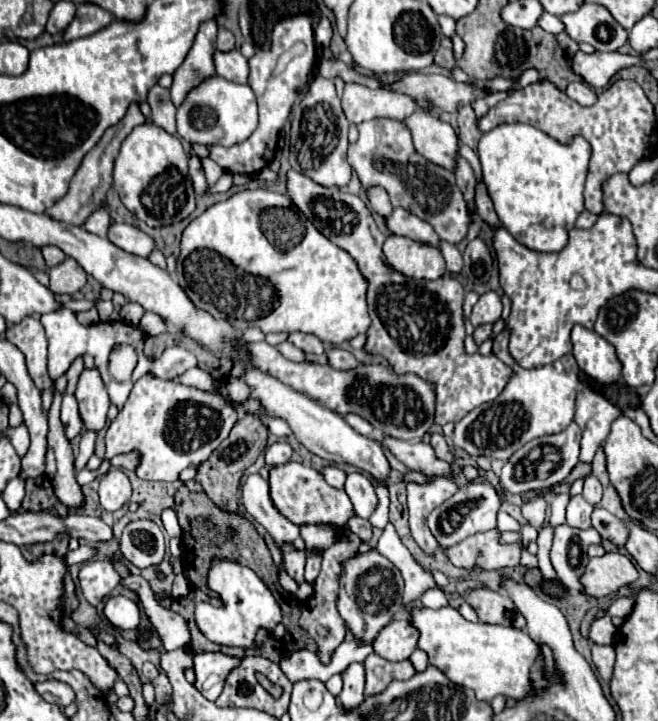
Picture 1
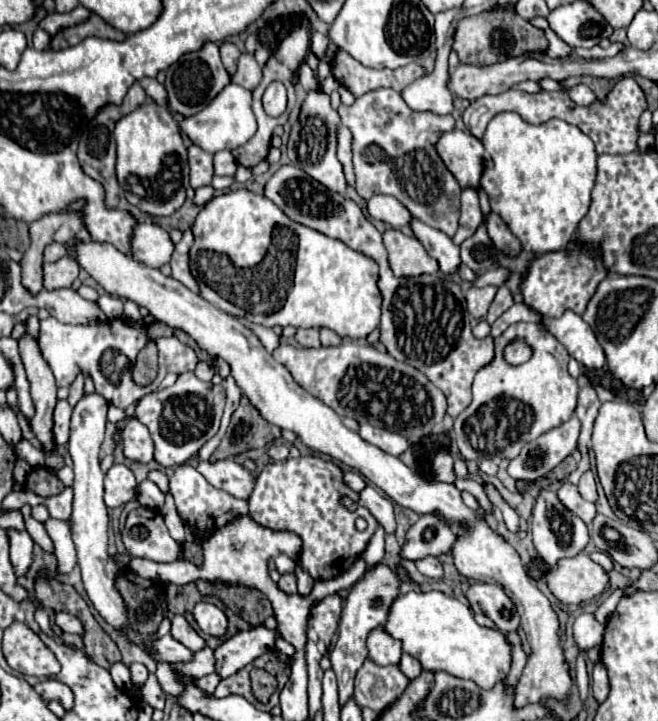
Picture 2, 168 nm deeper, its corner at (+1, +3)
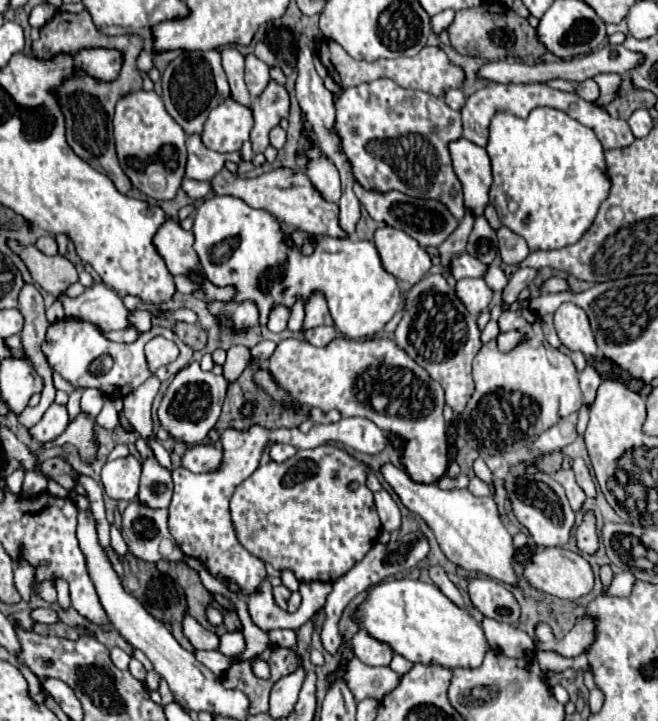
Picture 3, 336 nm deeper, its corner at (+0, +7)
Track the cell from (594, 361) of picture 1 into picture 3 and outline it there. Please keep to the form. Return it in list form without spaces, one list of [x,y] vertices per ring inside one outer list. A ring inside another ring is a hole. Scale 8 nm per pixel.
[[[564,302],[554,312],[556,334],[568,350],[578,350],[586,358],[596,356],[596,342],[584,310],[572,302]]]

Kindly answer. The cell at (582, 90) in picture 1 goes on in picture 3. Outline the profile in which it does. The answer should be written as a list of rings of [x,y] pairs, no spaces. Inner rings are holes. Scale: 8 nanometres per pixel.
[[[588,80],[588,82],[580,82],[578,88],[576,88],[576,94],[580,98],[584,98],[586,102],[596,102],[598,98],[598,86],[594,80]]]

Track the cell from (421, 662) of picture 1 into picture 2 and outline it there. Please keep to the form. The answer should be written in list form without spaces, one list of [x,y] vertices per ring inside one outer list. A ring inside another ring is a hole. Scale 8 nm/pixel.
[[[403,654],[397,666],[399,666],[399,670],[401,670],[409,680],[411,680],[411,678],[417,678],[417,676],[421,674],[421,670],[423,670],[423,668],[419,666],[419,662],[417,662],[415,658],[411,658],[409,654]]]

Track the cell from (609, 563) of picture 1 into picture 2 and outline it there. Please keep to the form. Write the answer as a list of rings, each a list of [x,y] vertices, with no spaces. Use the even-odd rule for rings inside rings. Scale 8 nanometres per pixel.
[[[579,552],[575,558],[561,558],[557,568],[551,568],[545,574],[545,582],[559,602],[581,604],[599,596],[609,582],[609,576],[589,558],[589,554]]]

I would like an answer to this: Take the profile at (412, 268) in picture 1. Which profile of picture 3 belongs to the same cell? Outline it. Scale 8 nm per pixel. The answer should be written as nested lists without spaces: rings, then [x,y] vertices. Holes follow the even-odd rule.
[[[392,226],[376,230],[374,246],[378,248],[386,272],[402,282],[416,284],[432,268],[428,252],[412,236]]]

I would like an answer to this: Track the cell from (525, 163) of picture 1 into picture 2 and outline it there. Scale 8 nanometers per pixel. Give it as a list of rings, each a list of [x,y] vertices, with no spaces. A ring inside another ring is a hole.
[[[501,112],[487,124],[487,132],[481,142],[491,156],[491,166],[481,178],[481,188],[489,196],[491,210],[499,214],[509,230],[521,240],[525,252],[547,254],[565,250],[577,230],[577,224],[591,206],[591,190],[597,176],[597,152],[593,140],[577,126],[571,126],[559,118],[533,126],[523,122],[523,118],[515,112]]]

